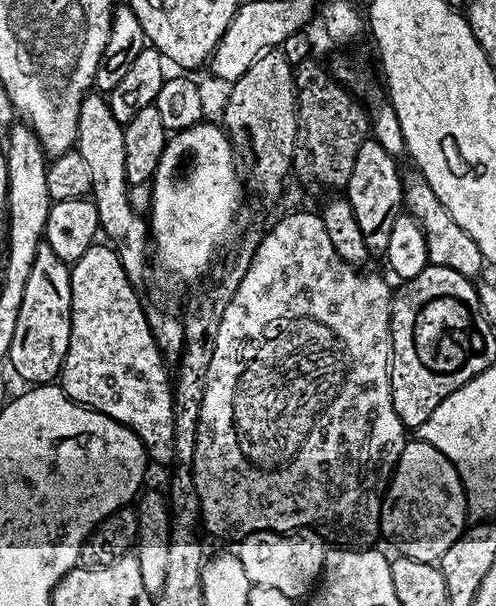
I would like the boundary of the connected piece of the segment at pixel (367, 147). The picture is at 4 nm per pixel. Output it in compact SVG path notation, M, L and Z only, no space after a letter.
M369 139L358 147L358 155L354 159L354 171L350 171L346 196L350 207L354 207L354 215L358 218L358 227L362 230L362 239L366 242L369 254L373 258L383 258L390 244L390 234L393 232L394 221L400 216L404 209L404 182L402 180L402 169L398 165L397 158L391 157L389 152L375 139Z

